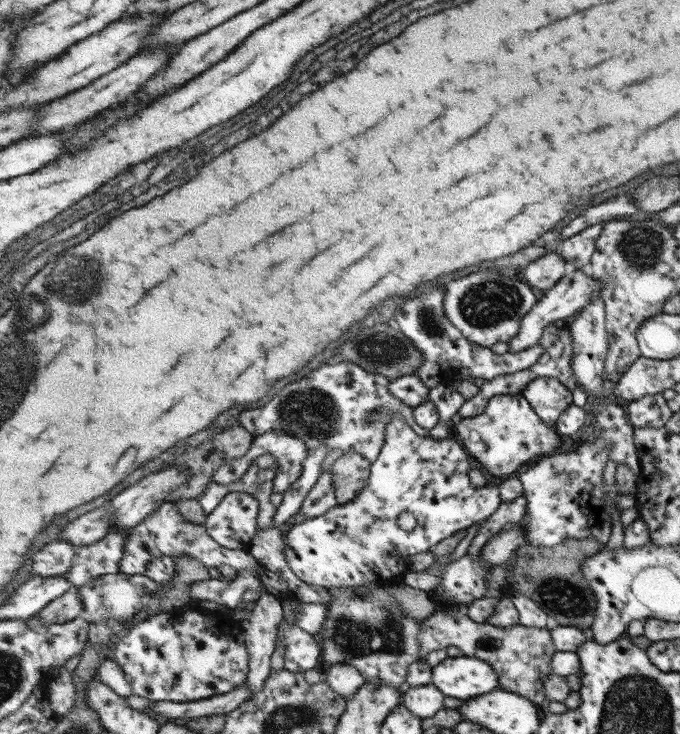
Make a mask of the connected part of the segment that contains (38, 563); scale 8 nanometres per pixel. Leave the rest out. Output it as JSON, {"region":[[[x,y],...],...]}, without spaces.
{"region":[[[55,540],[33,556],[32,575],[37,576],[62,576],[73,567],[79,548],[65,542]]]}

